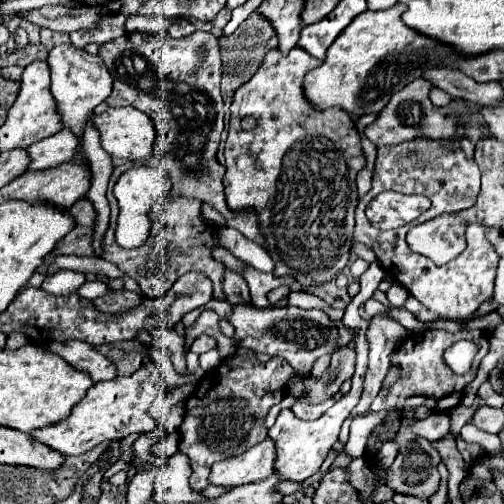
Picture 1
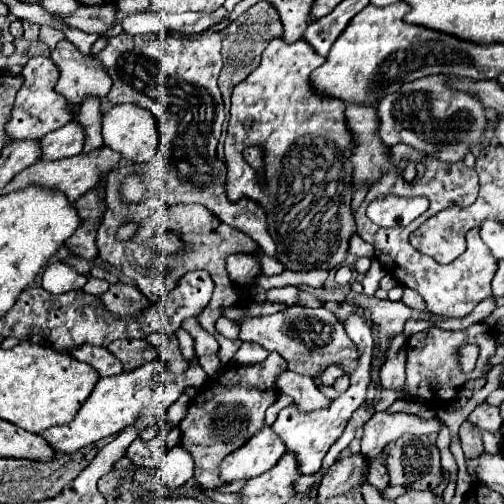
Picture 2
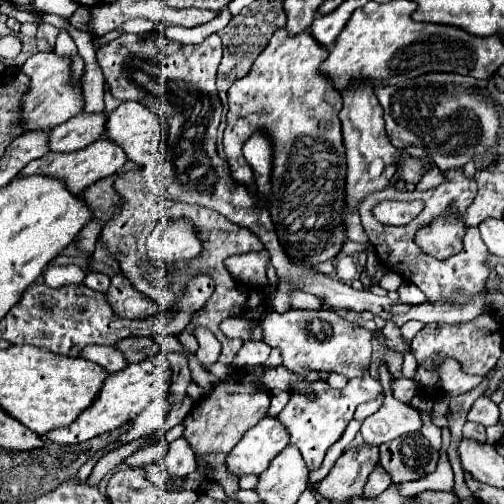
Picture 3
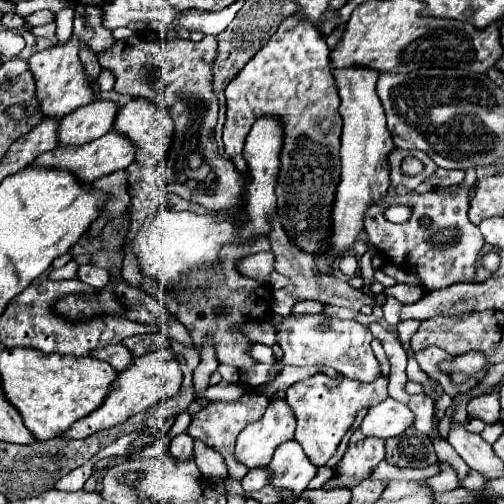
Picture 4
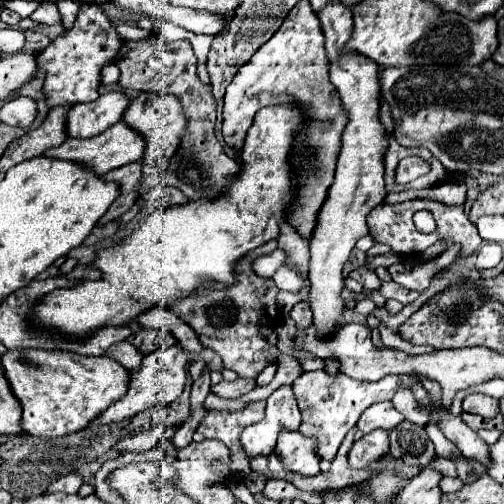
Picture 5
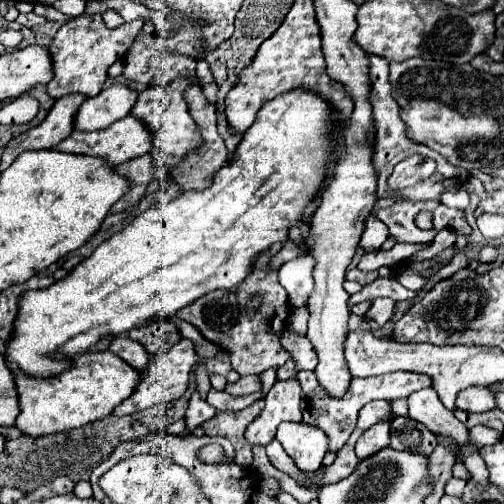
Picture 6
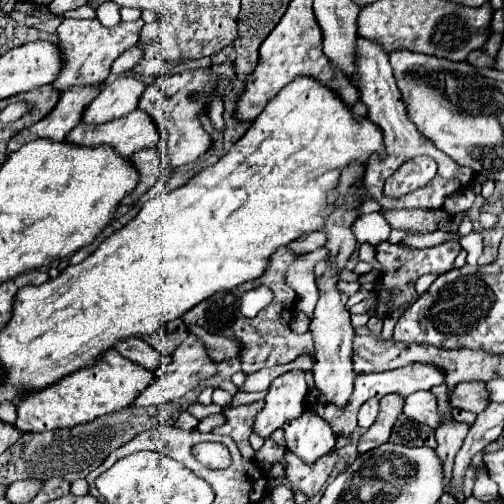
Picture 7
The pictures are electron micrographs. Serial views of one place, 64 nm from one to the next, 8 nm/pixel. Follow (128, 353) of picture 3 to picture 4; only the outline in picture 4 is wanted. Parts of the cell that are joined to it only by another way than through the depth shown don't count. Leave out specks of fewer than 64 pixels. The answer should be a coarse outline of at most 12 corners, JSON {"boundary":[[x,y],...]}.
{"boundary":[[140,334],[122,342],[134,358],[168,348],[166,334]]}

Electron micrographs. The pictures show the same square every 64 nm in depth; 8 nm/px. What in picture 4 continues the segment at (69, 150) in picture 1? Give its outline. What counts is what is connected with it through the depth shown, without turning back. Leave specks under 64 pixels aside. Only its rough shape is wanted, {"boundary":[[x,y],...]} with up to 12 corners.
{"boundary":[[98,100],[64,116],[60,146],[82,146],[112,130],[116,102]]}

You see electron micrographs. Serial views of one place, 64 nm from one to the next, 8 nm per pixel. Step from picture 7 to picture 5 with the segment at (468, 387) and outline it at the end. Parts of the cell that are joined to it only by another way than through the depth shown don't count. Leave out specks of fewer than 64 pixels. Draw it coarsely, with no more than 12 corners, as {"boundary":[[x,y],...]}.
{"boundary":[[484,394],[464,398],[464,412],[498,416],[498,400]]}

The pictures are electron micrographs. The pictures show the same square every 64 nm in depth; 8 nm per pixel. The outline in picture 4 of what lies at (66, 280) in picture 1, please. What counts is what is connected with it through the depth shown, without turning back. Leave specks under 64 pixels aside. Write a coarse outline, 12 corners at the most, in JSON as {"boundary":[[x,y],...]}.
{"boundary":[[76,262],[64,268],[50,270],[50,280],[74,280],[78,272]]}

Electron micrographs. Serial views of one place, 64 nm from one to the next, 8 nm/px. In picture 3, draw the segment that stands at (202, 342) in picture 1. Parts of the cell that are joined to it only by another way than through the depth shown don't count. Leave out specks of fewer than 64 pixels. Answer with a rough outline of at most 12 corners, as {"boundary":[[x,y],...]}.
{"boundary":[[197,327],[196,358],[214,364],[220,354],[220,342],[210,330]]}

